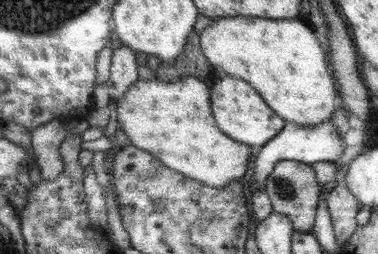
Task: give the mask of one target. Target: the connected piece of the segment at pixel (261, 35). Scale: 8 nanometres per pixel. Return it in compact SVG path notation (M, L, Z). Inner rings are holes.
M219 17L199 36L203 55L211 68L220 67L227 76L253 85L287 123L319 125L329 121L337 109L338 91L327 68L325 49L315 38L314 27L304 19Z

